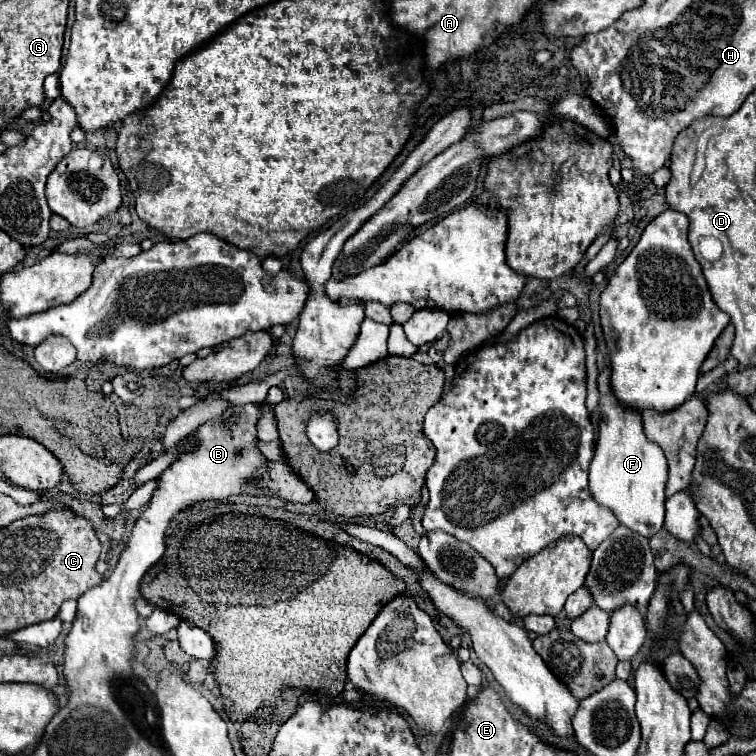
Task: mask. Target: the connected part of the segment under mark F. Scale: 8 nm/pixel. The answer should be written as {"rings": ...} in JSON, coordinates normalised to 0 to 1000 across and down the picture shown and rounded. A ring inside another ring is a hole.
{"rings":[[[807,487],[791,497],[794,540],[799,553],[794,558],[794,574],[788,582],[786,608],[780,614],[780,651],[788,667],[810,675],[817,690],[836,704],[862,712],[878,693],[878,664],[884,614],[873,590],[857,585],[849,569],[847,548],[823,540],[807,519]]]}

